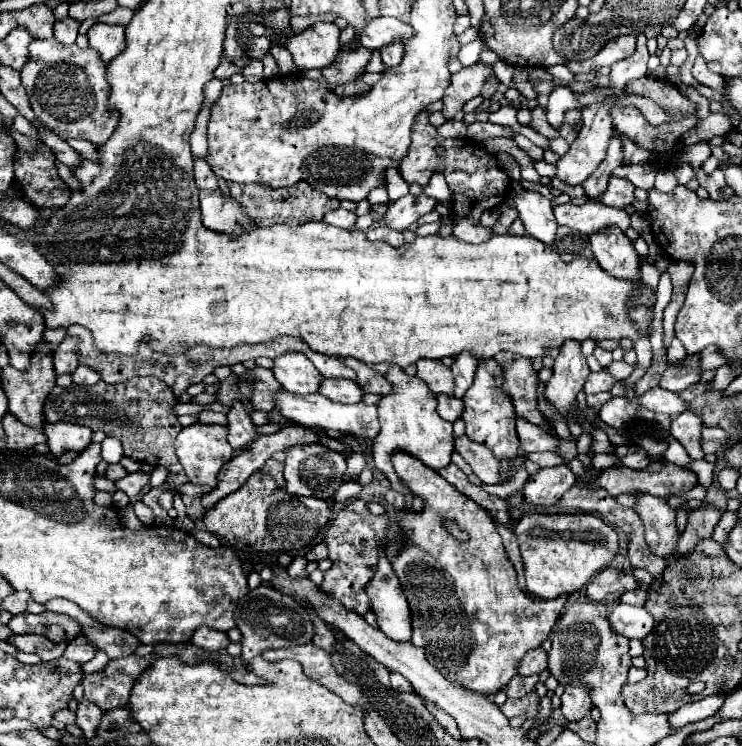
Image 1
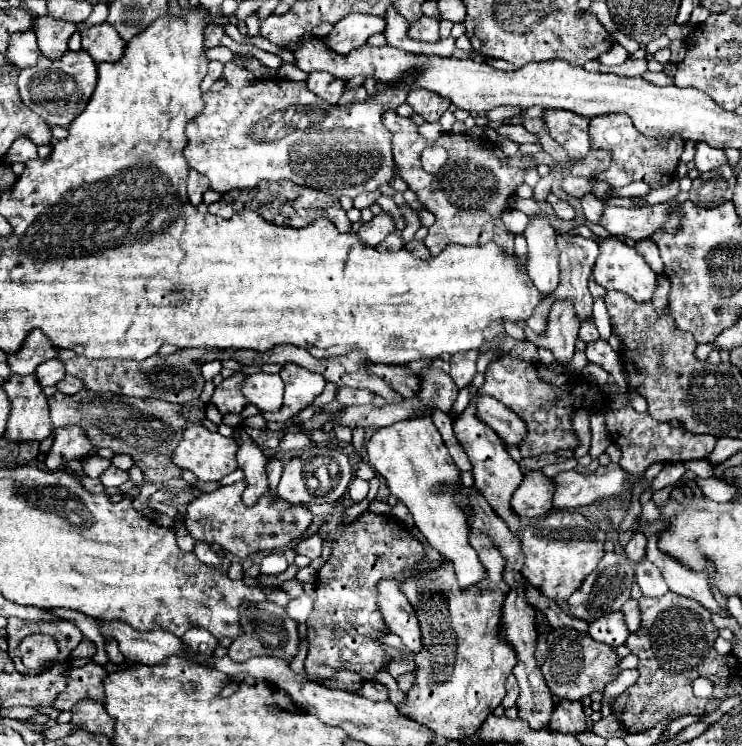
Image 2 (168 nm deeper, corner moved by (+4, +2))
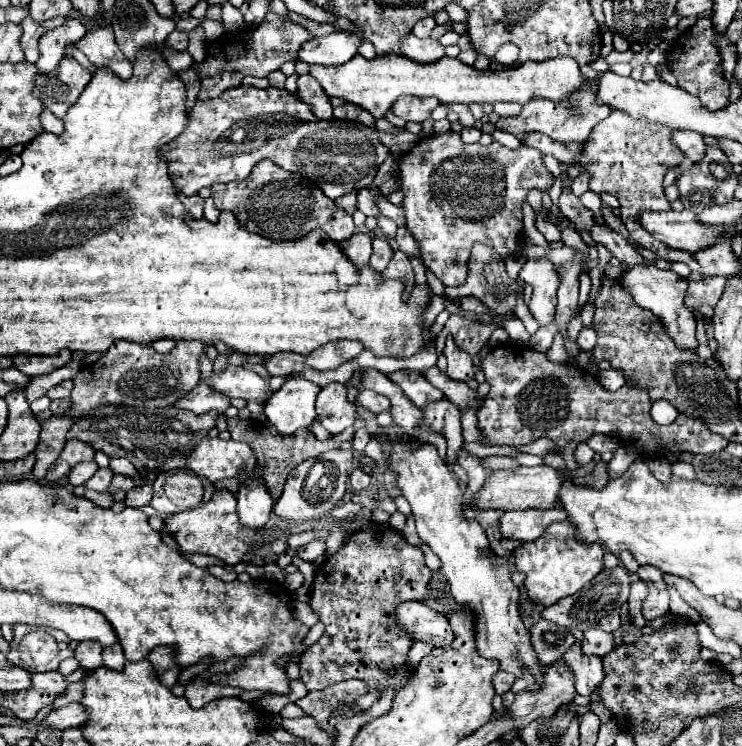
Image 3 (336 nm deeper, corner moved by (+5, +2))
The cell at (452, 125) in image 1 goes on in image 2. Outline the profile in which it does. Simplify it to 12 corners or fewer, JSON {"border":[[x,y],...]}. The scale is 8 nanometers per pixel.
{"border":[[440,123],[420,125],[426,139],[436,141],[442,135]]}

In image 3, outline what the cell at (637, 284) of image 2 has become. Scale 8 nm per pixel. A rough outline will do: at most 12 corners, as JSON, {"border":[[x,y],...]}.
{"border":[[655,265],[619,279],[679,349],[697,351],[687,279]]}

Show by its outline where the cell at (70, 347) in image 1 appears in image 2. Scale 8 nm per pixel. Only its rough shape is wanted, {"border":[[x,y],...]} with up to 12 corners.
{"border":[[60,359],[44,361],[36,369],[42,387],[56,385],[64,375]]}

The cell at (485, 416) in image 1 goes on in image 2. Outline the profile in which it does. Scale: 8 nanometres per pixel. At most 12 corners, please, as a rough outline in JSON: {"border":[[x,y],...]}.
{"border":[[474,397],[454,433],[472,461],[474,487],[516,533],[510,505],[522,483],[504,441],[478,419]]}

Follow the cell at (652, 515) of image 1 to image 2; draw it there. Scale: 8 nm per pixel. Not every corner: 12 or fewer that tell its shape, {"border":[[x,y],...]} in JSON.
{"border":[[648,537],[646,559],[664,575],[670,591],[726,615],[708,587],[706,573],[688,569]]}

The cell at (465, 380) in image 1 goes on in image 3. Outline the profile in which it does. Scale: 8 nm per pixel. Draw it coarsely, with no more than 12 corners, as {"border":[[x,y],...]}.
{"border":[[447,337],[443,355],[447,375],[455,381],[473,379],[473,359]]}

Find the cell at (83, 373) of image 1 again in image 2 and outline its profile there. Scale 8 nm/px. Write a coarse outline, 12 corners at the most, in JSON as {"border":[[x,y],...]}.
{"border":[[66,375],[56,387],[66,395],[82,389],[82,381]]}

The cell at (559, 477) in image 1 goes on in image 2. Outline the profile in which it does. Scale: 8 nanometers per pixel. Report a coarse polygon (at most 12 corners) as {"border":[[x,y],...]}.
{"border":[[530,471],[512,497],[520,517],[552,509],[554,481]]}

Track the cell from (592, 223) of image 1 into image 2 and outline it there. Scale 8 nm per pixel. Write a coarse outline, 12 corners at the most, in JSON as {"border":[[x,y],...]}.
{"border":[[682,192],[668,203],[624,209],[606,205],[600,225],[618,237],[646,239],[674,233],[666,205],[688,200]]}

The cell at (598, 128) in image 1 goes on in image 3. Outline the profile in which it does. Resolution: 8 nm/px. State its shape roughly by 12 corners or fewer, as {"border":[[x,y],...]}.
{"border":[[545,209],[537,213],[535,225],[547,239],[557,243],[561,229],[547,219]]}

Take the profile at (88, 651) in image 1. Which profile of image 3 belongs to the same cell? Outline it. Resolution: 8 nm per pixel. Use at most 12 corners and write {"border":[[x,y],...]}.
{"border":[[83,641],[75,649],[75,659],[85,671],[103,665],[103,647],[97,641]]}

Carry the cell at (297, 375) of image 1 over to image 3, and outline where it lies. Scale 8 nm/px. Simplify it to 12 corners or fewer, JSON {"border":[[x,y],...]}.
{"border":[[287,379],[265,405],[279,435],[313,423],[321,387]]}

